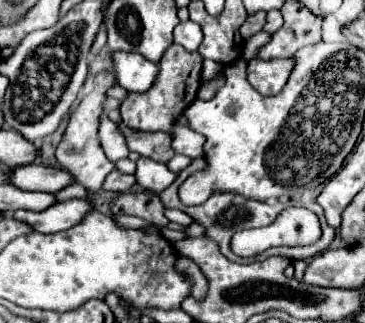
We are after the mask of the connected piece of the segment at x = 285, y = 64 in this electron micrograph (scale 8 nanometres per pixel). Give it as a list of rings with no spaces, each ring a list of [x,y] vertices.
[[[294,56],[274,60],[252,58],[248,64],[248,82],[264,96],[278,94],[284,88],[290,72],[294,70],[294,64]]]

